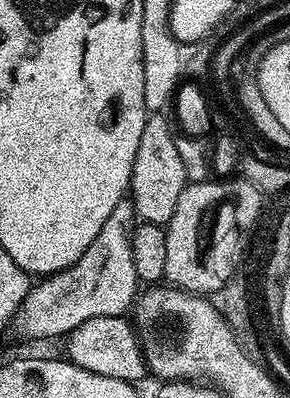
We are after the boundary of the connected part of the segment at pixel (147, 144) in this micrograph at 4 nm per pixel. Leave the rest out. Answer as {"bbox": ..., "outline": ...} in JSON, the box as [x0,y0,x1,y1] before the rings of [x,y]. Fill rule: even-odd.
{"bbox":[129,115,187,226],"outline":[[[146,115],[129,183],[133,209],[137,212],[138,221],[164,226],[169,223],[171,214],[175,214],[175,202],[179,202],[179,194],[183,194],[187,183],[183,161],[179,158],[175,140],[175,128],[168,115]]]}

